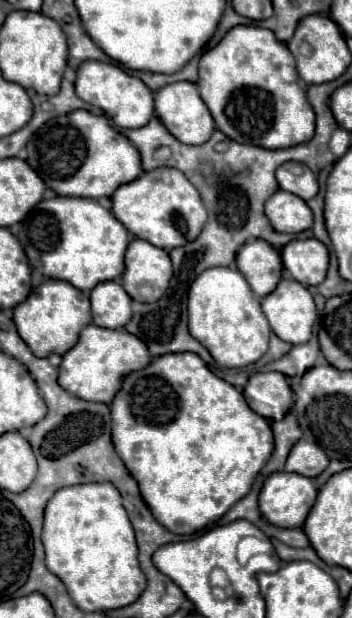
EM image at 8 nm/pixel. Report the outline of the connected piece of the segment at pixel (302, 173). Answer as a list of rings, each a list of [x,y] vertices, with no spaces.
[[[284,162],[276,170],[276,180],[278,180],[282,190],[292,192],[292,194],[300,196],[306,202],[318,194],[318,180],[306,164]]]

